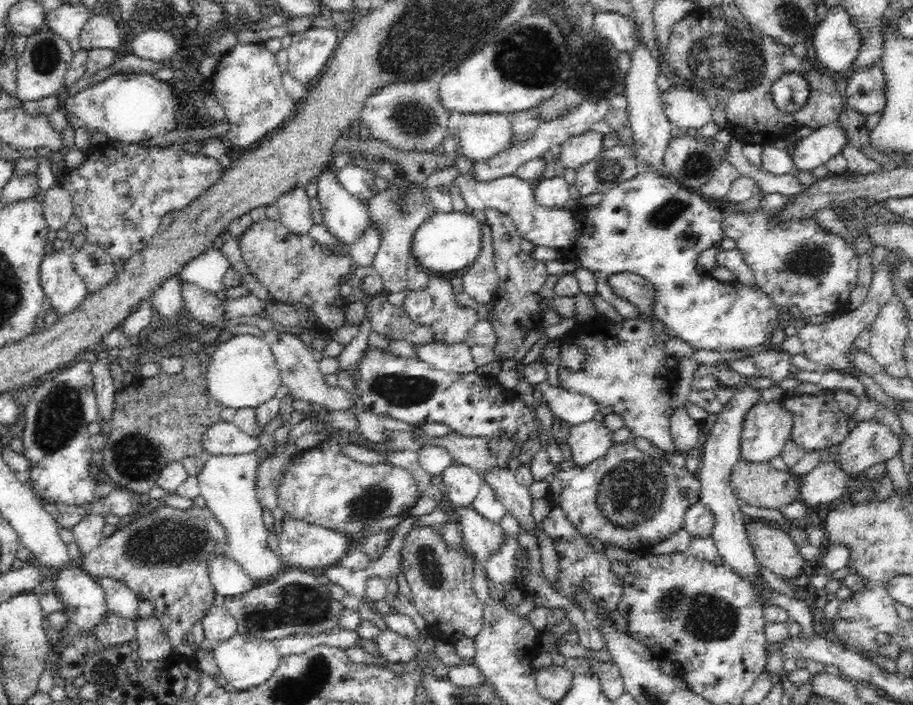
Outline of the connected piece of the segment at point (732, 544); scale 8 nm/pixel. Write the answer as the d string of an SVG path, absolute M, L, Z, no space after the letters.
M743 387L736 390L730 403L718 414L718 420L712 428L711 436L704 444L704 456L700 459L699 476L697 478L701 484L700 503L708 506L715 517L711 537L714 539L715 547L718 549L719 562L725 564L736 574L741 575L748 582L753 583L753 588L757 588L757 595L761 605L768 606L768 601L762 595L762 583L760 584L759 562L756 560L754 549L750 544L744 522L744 514L740 511L744 503L735 498L735 494L730 486L729 480L733 466L740 460L740 436L742 436L742 426L746 420L746 412L752 410L754 406L760 404L762 390L754 390L752 387Z

